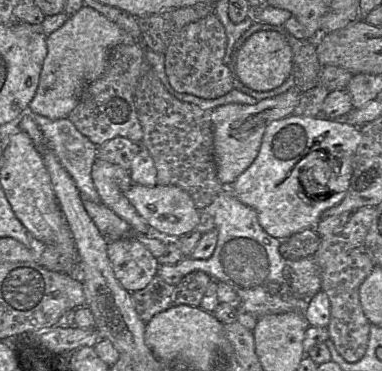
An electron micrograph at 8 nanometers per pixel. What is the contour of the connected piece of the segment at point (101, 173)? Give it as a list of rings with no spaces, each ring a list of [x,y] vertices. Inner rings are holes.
[[[97,157],[91,175],[101,202],[126,221],[133,231],[146,237],[164,237],[140,216],[127,199],[126,193],[133,184],[128,170]]]

